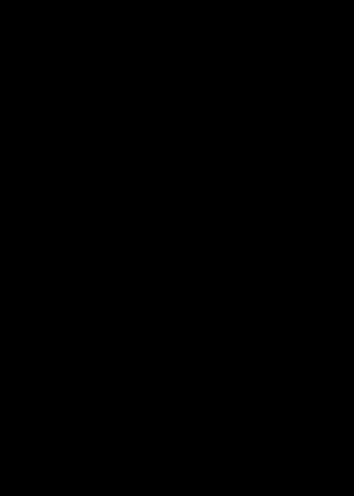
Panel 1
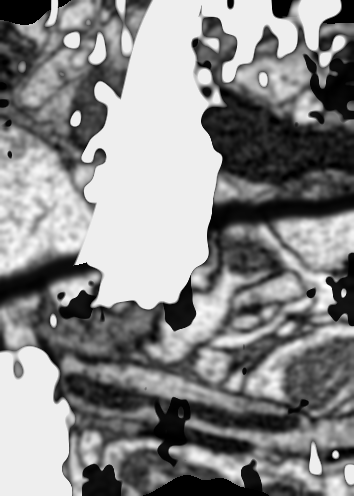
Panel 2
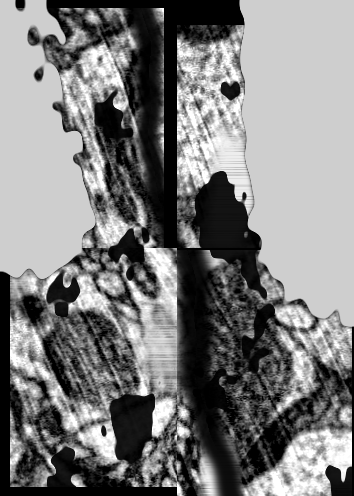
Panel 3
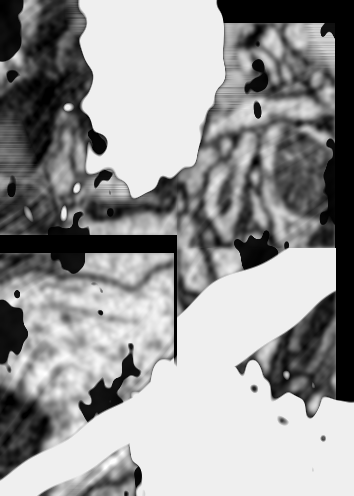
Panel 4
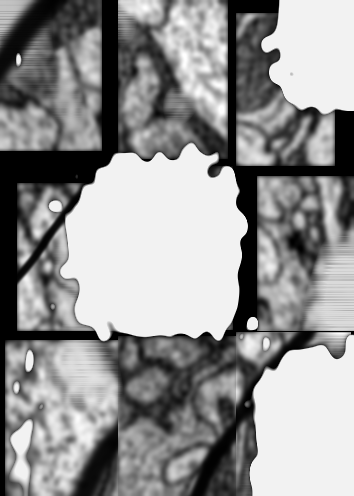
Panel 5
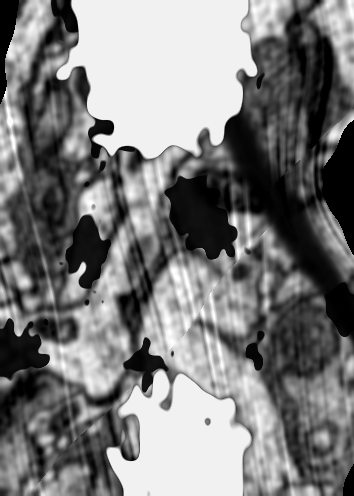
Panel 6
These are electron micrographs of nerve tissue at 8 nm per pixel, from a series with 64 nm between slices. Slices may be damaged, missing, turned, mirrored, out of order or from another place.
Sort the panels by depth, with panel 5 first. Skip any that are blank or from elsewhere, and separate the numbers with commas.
5, 3, 6, 4, 2

